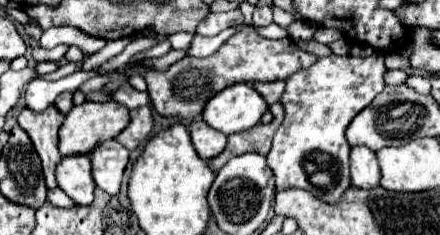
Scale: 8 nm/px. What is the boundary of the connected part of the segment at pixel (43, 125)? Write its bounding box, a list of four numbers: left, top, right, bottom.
[18,104,64,188]

